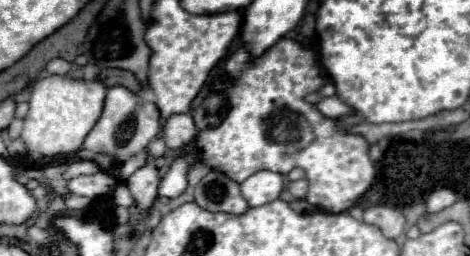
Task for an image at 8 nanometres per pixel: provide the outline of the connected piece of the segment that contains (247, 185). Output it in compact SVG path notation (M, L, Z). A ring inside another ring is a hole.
M258 171L248 177L240 189L250 207L262 207L280 197L280 191L284 189L284 177L274 171Z

